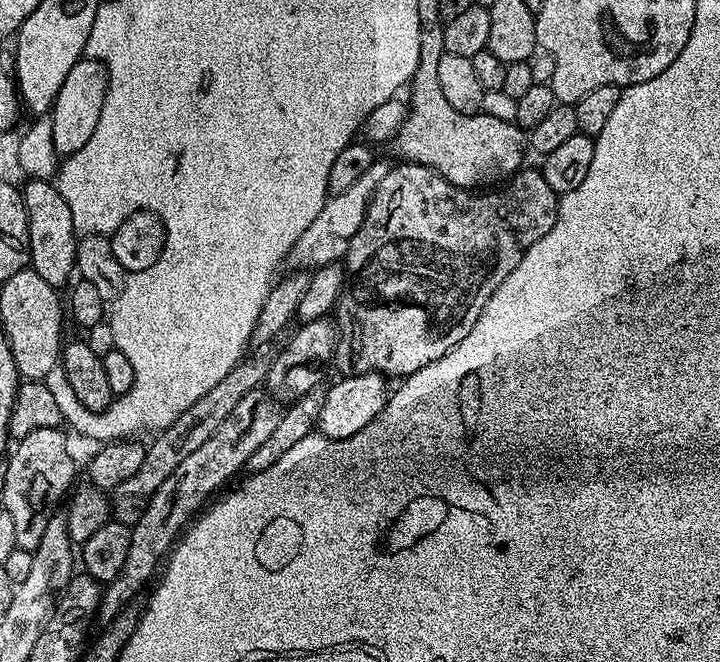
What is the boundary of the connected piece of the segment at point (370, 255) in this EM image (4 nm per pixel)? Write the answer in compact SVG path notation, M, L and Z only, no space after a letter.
M400 162L397 165L397 168L396 165L389 167L386 178L382 178L382 182L378 182L378 190L374 190L372 200L366 210L366 218L362 222L358 234L354 234L348 247L348 253L345 254L342 261L344 285L334 309L334 323L339 332L334 364L340 367L341 373L344 374L379 372L385 378L393 378L392 376L403 378L422 370L422 366L430 366L430 362L438 362L438 358L442 358L442 354L446 354L454 346L458 346L458 342L462 342L462 338L466 338L466 334L470 334L474 322L478 322L478 314L482 314L482 310L486 306L486 302L490 302L494 290L498 290L498 286L502 286L506 274L510 274L510 270L514 270L514 266L518 266L518 262L524 256L524 249L529 248L534 242L538 242L538 238L550 234L550 226L554 226L556 215L558 215L560 205L558 194L554 190L550 190L543 171L537 169L535 172L534 169L525 167L495 190L469 191L467 188L459 188L446 182L446 178L439 176L433 168L407 162Z

